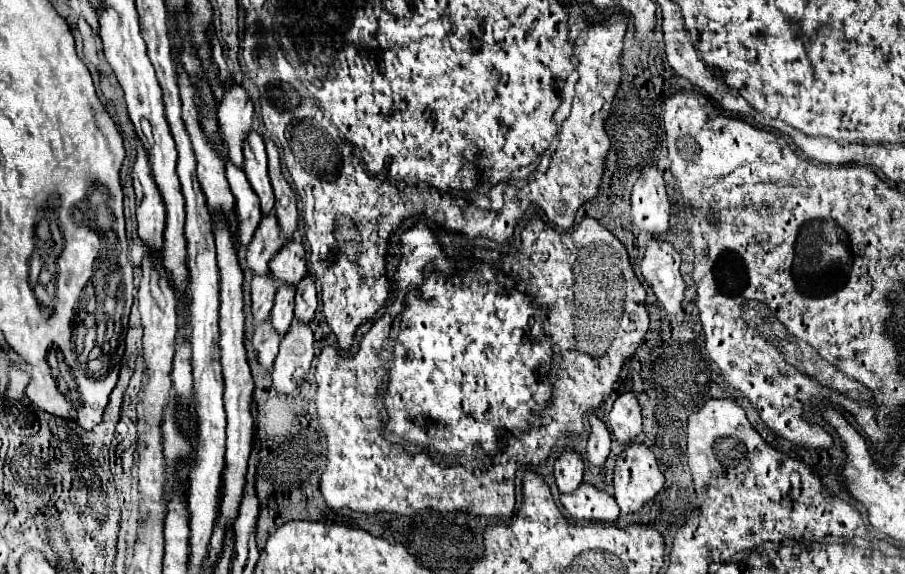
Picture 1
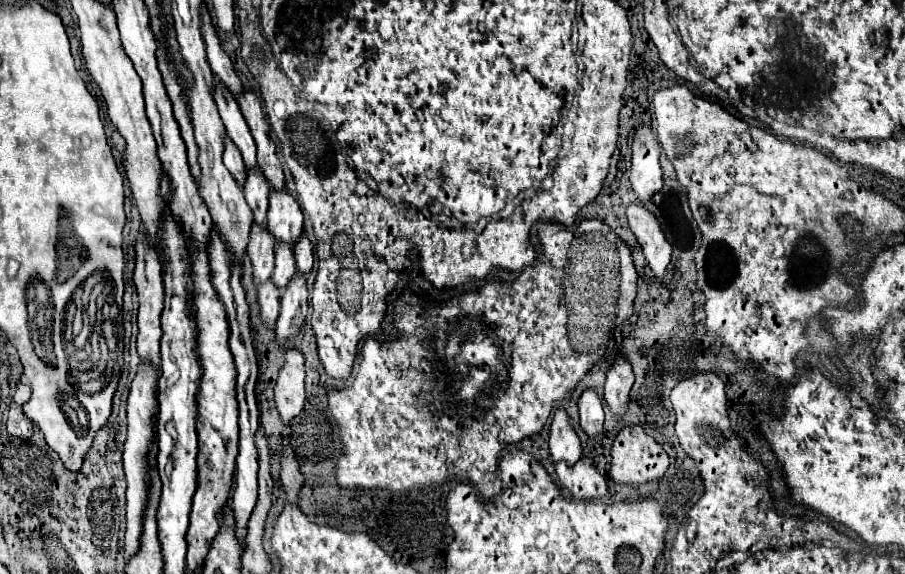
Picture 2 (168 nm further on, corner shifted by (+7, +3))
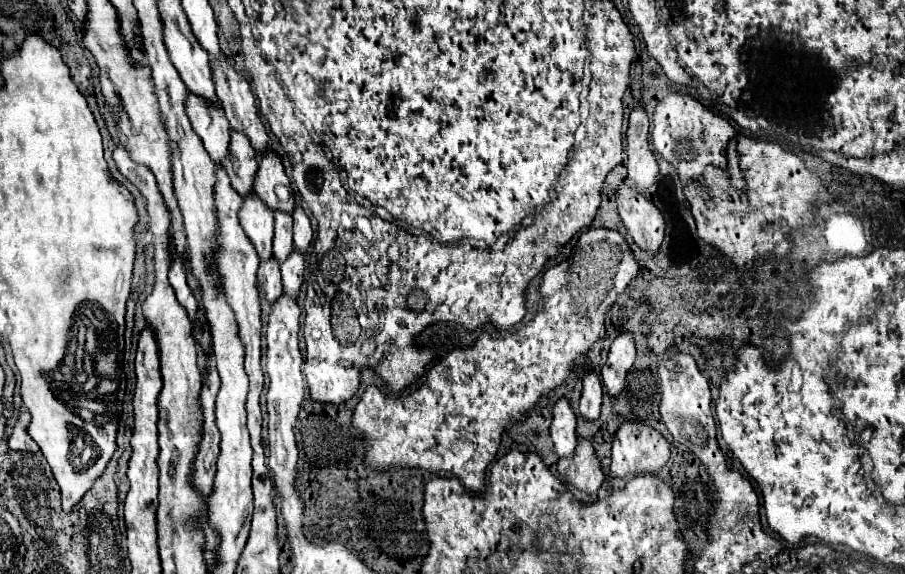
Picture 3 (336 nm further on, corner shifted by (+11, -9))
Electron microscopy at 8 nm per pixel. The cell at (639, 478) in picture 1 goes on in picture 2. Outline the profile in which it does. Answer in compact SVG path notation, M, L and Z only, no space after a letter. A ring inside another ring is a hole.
M625 426L611 448L611 478L621 484L657 480L669 466L669 456L661 444L641 426Z

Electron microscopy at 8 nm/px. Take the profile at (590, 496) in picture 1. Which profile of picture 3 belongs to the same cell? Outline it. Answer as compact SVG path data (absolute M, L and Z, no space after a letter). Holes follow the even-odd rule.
M579 440L575 448L575 458L557 462L557 472L569 486L589 496L595 494L603 482L599 460L595 456L591 442L587 440Z

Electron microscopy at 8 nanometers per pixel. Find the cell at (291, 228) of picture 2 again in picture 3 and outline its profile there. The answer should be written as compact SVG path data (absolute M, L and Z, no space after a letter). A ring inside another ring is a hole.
M269 150L259 160L259 178L255 178L255 192L263 200L263 204L273 212L293 214L295 196L291 192L291 182L283 170L281 160L273 150Z

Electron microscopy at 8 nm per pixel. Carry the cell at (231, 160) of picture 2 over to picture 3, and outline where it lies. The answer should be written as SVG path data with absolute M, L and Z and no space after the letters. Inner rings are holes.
M193 94L191 96L191 102L187 102L187 106L191 106L191 110L187 110L189 118L191 118L191 124L195 126L195 132L203 138L203 144L205 144L205 150L209 152L211 160L213 162L223 162L229 158L229 140L231 140L231 126L223 114L223 110L215 110L215 106L207 106L207 102L199 102L199 98L195 98Z

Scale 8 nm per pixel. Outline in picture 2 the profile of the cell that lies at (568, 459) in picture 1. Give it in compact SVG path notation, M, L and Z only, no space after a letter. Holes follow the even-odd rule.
M555 410L549 430L549 448L553 462L565 460L569 464L575 464L581 458L581 442L565 410Z

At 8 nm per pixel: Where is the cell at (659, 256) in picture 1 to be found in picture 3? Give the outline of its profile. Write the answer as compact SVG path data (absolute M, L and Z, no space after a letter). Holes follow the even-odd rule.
M621 188L617 192L617 204L623 226L633 242L651 256L657 256L665 234L663 214L651 204L649 198L631 188Z

